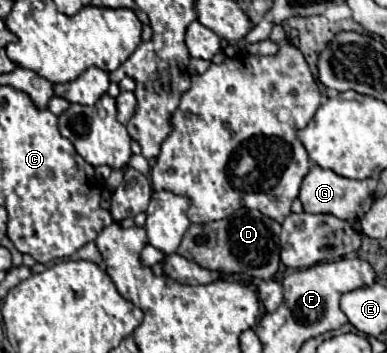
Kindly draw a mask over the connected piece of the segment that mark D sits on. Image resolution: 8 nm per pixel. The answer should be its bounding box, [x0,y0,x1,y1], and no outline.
[176,210,280,280]

